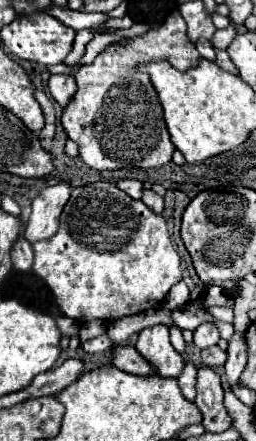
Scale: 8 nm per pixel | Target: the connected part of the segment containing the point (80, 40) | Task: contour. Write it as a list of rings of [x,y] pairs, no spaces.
[[[83,29],[81,31],[76,32],[73,49],[66,57],[64,64],[70,66],[77,64],[84,55],[86,45],[90,40],[92,40],[95,36],[99,34],[112,33],[114,31],[116,30],[94,32],[89,29]]]

